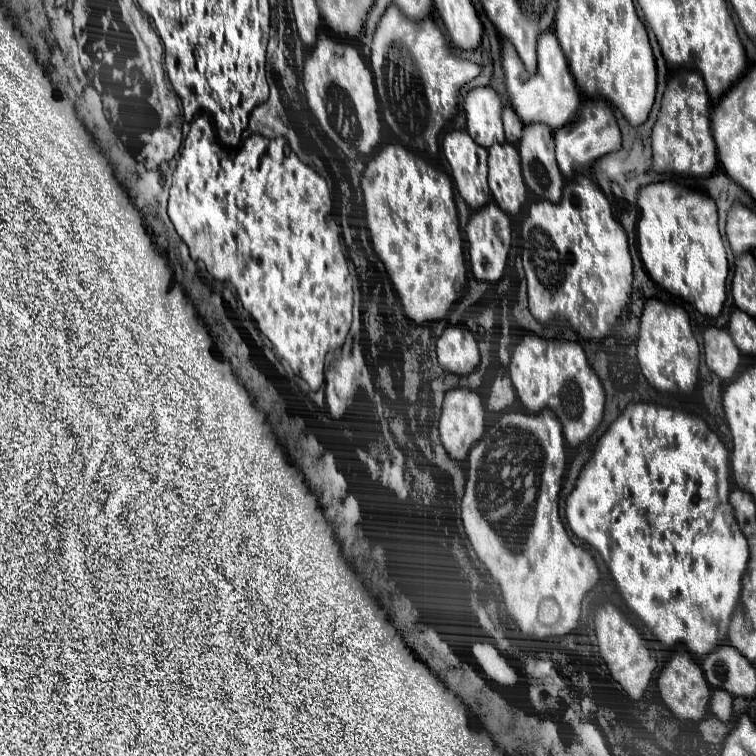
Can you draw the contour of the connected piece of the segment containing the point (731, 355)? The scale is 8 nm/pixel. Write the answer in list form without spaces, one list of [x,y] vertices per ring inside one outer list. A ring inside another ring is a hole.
[[[709,327],[703,333],[705,341],[705,363],[707,367],[723,381],[729,381],[739,365],[741,353],[737,347],[733,347],[733,339],[729,339],[729,333],[723,329]]]

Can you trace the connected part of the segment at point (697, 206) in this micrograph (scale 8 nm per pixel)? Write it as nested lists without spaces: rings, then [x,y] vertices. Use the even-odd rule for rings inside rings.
[[[661,181],[645,185],[639,191],[639,209],[639,255],[649,277],[671,295],[683,297],[701,315],[717,317],[725,301],[729,265],[717,227],[715,201],[702,192]]]

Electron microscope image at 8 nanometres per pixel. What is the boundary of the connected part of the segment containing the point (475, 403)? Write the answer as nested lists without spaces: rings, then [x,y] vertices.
[[[451,389],[445,395],[441,419],[439,419],[439,437],[455,461],[465,461],[469,449],[485,433],[485,409],[481,397],[469,389]]]

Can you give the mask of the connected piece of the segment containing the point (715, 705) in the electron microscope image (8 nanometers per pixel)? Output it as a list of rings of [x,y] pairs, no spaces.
[[[713,691],[711,697],[711,711],[721,719],[721,721],[729,721],[731,719],[731,705],[733,699],[727,691]]]

